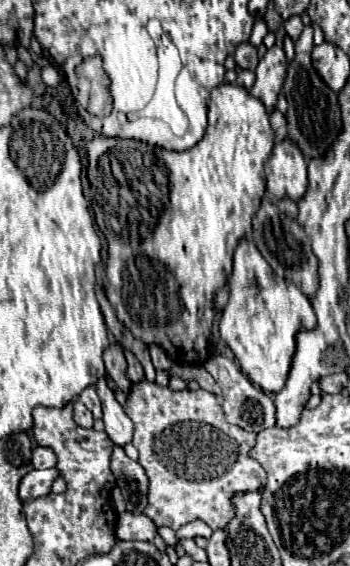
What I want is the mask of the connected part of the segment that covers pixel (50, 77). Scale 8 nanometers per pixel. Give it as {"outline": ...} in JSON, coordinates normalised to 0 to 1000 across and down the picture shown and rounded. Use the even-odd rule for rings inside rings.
{"outline":[[[151,117],[117,120],[117,138],[123,138],[123,145],[129,145],[134,152],[146,152],[146,155],[157,155],[157,152],[169,148],[169,127],[163,127]]]}

